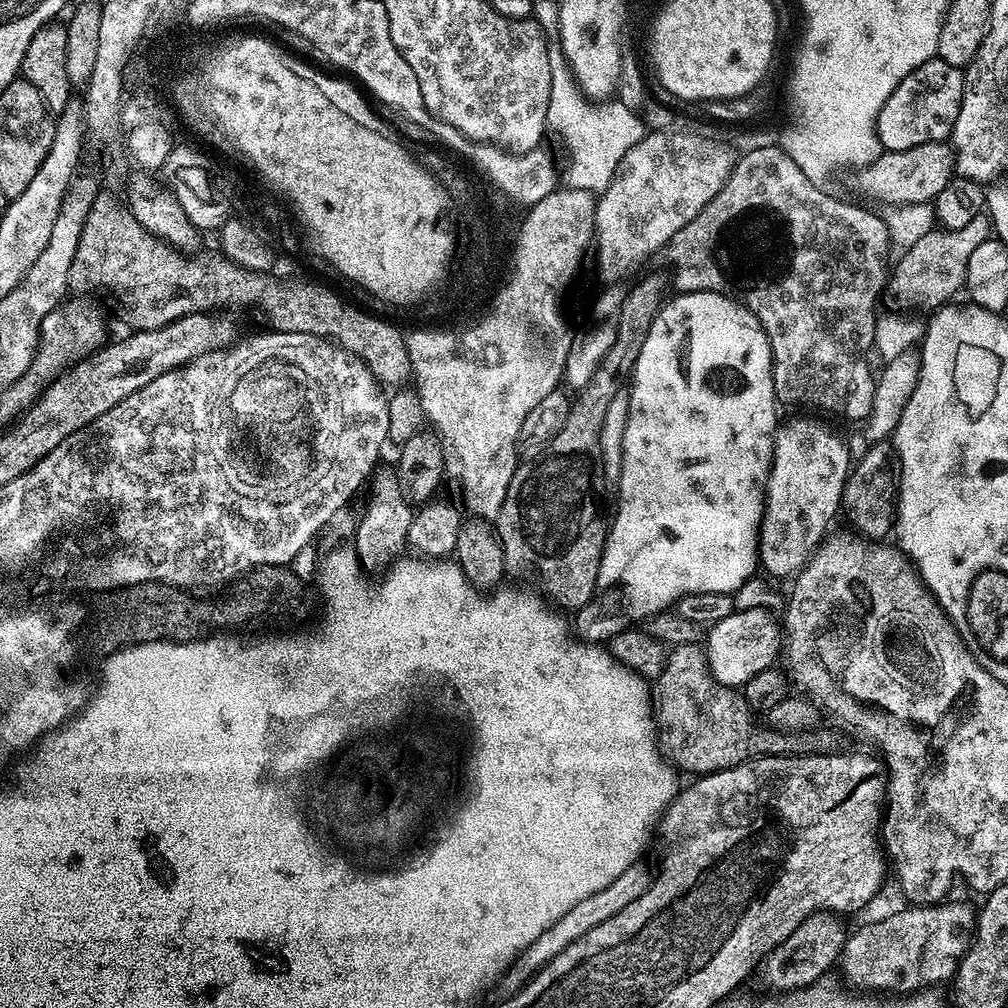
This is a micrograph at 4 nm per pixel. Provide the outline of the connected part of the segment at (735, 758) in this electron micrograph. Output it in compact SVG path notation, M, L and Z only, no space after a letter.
M699 643L678 644L667 653L664 669L654 680L652 707L660 747L677 769L685 768L692 774L717 772L730 766L738 766L744 760L757 756L778 756L789 751L789 737L783 731L759 732L752 728L754 714L746 706L743 695L735 688L719 684L708 668L708 653Z

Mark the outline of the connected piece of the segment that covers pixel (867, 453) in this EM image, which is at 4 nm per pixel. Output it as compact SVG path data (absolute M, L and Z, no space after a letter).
M876 442L863 449L860 461L855 461L849 471L848 481L844 483L844 499L842 501L843 515L856 520L855 527L869 541L880 542L884 536L893 531L896 514L896 489L898 487L898 472L894 467L894 449L891 443Z

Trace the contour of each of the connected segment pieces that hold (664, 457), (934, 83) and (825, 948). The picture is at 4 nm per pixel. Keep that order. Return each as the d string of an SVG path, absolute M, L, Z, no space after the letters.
M680 292L670 300L661 303L659 312L652 317L652 325L642 342L642 350L638 354L636 364L632 367L628 388L630 410L626 434L622 438L624 457L618 481L620 501L616 504L616 517L611 517L608 540L604 544L604 553L598 566L594 604L595 607L600 607L604 616L593 618L592 622L596 626L608 626L612 620L642 622L649 616L669 611L683 596L693 592L718 591L735 594L758 572L764 490L768 486L768 471L772 468L772 442L778 427L778 401L774 394L770 342L759 320L733 297L723 292Z
M933 58L922 62L886 98L886 106L876 119L876 136L885 152L910 150L910 146L922 146L922 142L947 141L952 135L952 127L958 118L964 93L964 72L950 66L950 62Z
M827 910L815 912L810 918L806 918L806 922L802 922L802 926L798 926L798 930L794 930L794 934L786 938L786 942L779 944L771 954L764 957L762 976L765 989L775 990L780 994L795 992L797 988L808 988L815 980L827 977L831 973L828 971L837 967L840 955L844 953L844 943L850 935L849 929L844 929L844 924L840 920L843 919L837 913Z

